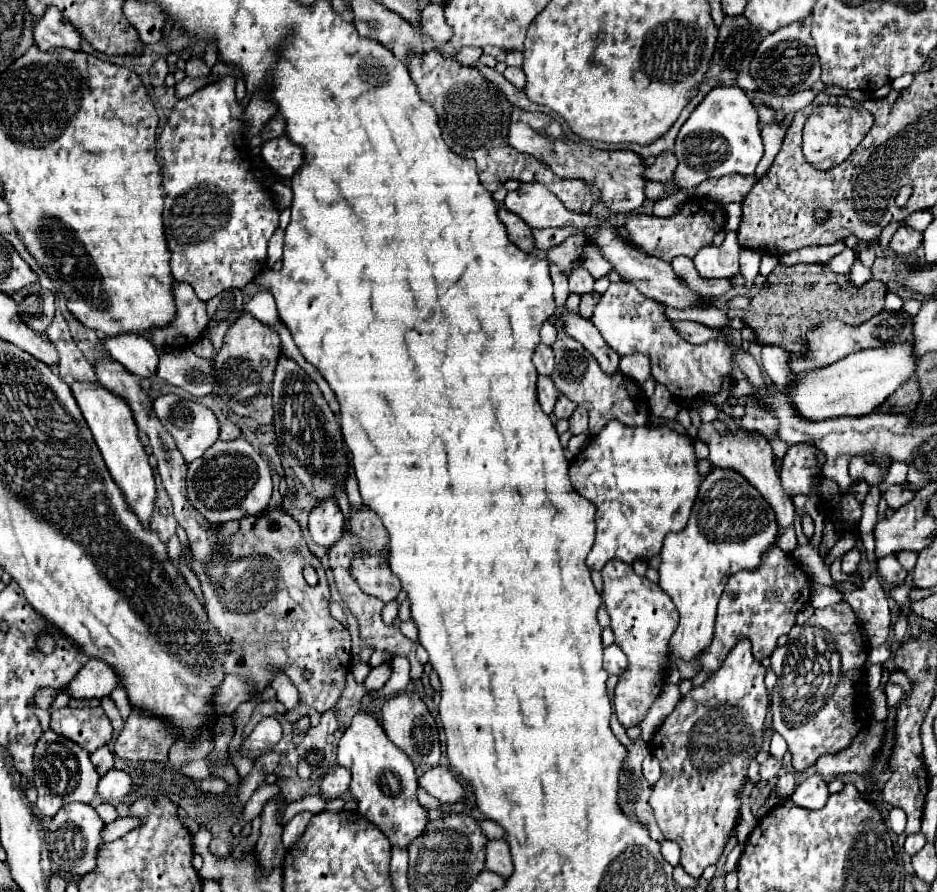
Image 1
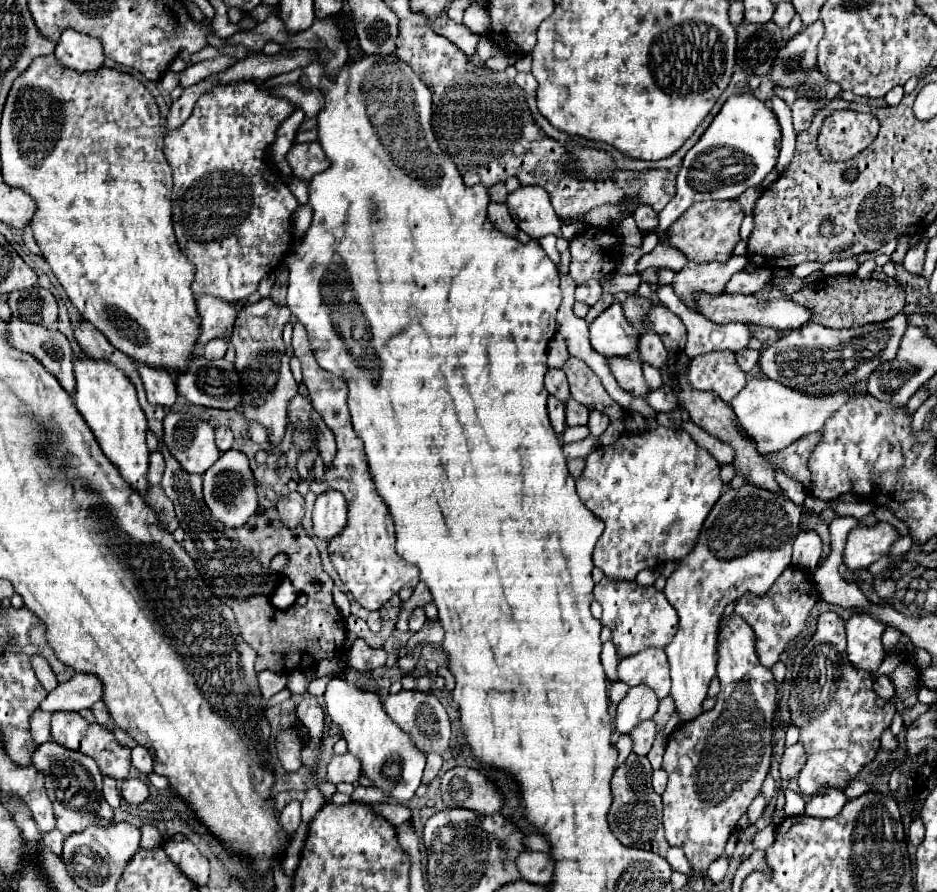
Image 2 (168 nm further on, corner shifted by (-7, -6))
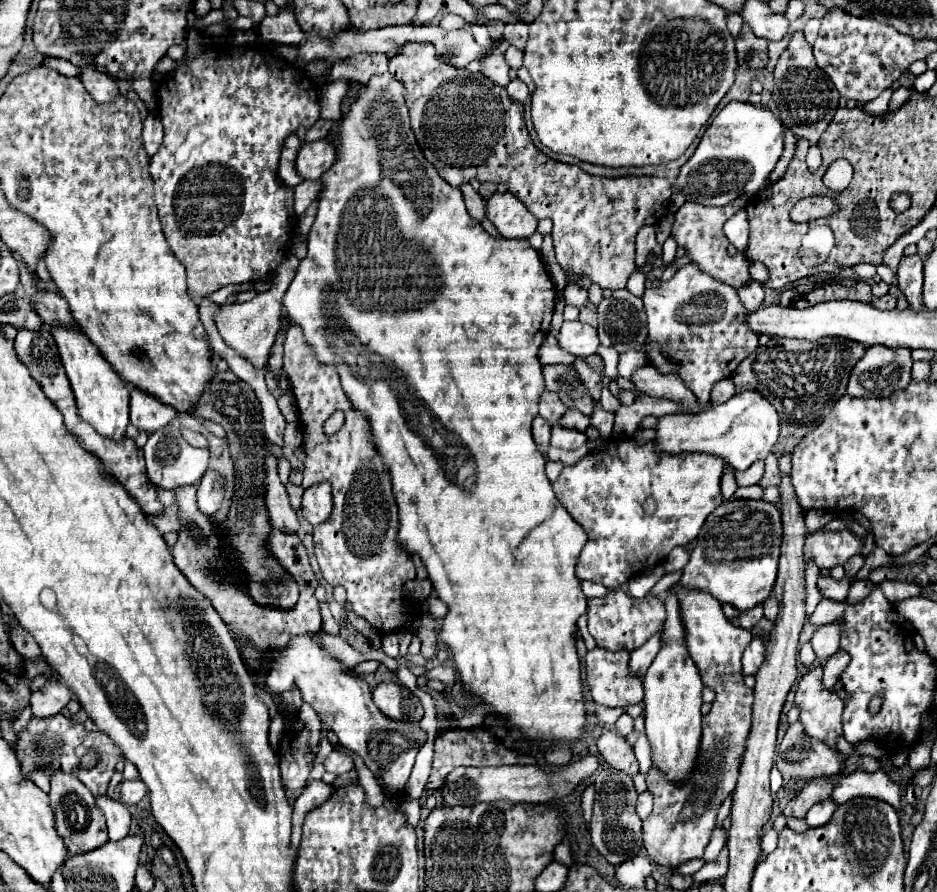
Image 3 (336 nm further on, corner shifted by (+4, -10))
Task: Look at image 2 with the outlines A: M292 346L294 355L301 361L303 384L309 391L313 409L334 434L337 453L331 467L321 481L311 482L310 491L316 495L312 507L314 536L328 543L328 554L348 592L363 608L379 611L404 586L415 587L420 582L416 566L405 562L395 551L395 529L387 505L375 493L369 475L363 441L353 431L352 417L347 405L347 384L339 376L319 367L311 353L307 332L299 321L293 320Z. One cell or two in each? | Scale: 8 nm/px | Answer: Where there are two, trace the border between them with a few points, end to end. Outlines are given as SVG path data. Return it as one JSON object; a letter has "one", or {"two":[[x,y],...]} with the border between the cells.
{"A":{"two":[[316,495],[328,489],[336,489],[346,502],[346,523],[328,543]]}}

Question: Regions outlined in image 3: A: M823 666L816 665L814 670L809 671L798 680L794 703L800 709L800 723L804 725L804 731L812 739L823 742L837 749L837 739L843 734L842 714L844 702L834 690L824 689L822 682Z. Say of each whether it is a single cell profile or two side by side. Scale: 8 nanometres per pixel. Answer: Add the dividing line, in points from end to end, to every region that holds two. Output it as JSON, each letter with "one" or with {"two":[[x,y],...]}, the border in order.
{"A":"one"}

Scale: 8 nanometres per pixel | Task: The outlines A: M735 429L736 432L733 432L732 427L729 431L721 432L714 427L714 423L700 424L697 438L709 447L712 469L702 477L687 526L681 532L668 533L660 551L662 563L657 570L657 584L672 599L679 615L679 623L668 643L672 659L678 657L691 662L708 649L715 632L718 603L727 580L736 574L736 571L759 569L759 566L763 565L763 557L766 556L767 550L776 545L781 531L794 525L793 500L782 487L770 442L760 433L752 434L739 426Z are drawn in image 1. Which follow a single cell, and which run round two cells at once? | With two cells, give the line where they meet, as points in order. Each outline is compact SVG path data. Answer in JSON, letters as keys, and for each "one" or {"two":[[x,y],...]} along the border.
{"A":{"two":[[712,467],[733,469],[739,473],[771,506],[776,522],[781,530]]}}

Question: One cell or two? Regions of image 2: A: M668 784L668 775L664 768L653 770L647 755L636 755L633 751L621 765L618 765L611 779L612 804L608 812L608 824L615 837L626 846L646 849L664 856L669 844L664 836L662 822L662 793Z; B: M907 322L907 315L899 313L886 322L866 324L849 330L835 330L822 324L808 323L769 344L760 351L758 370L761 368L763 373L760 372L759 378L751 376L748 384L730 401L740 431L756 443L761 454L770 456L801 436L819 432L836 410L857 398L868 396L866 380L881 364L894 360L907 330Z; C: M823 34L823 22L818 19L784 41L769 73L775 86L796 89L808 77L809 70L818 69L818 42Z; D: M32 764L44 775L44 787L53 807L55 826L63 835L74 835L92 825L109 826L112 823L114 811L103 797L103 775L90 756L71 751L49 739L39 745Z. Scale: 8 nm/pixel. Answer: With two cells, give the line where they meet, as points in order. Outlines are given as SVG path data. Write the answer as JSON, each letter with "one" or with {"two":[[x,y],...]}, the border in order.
{"A":{"two":[[654,770],[651,773],[651,784],[661,795]]},"B":{"two":[[760,375],[774,379],[796,390],[812,394],[834,391],[849,383],[865,381]]},"C":"one","D":"one"}

